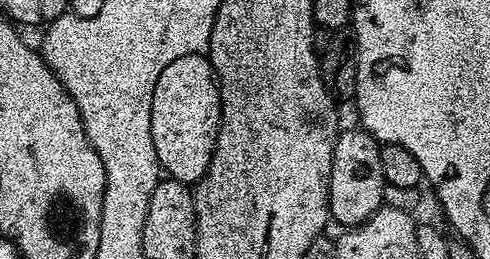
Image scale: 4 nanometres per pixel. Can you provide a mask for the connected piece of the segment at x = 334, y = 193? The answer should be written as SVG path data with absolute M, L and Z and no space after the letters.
M342 129L337 135L335 152L331 156L331 176L329 177L329 217L341 228L361 225L381 209L385 200L386 180L383 176L381 159L382 143L364 130Z

